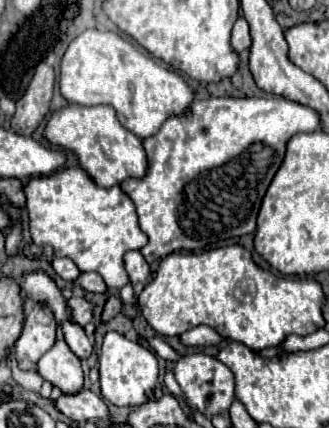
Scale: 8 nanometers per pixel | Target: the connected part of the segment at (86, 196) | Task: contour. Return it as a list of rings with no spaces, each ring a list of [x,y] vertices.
[[[65,168],[49,176],[31,178],[25,186],[27,196],[27,210],[29,210],[29,226],[31,238],[37,246],[53,246],[55,256],[71,258],[81,272],[99,272],[107,282],[109,290],[121,290],[129,276],[123,266],[123,256],[129,250],[141,250],[147,244],[147,234],[137,224],[137,214],[131,198],[121,190],[121,186],[101,188],[97,186],[91,176],[83,168]]]

